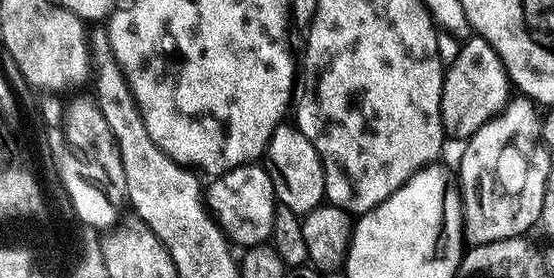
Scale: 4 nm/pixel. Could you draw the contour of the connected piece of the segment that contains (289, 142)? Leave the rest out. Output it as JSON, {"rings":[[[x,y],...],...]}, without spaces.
{"rings":[[[279,125],[266,146],[264,166],[272,181],[275,200],[281,206],[292,209],[299,217],[323,202],[326,194],[322,158],[316,153],[312,141],[304,137],[297,126]]]}

